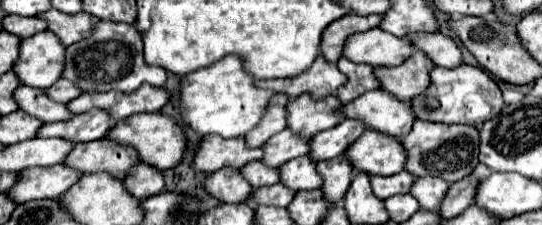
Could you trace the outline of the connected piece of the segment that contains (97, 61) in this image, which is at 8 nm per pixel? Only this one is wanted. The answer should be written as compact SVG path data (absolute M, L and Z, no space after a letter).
M95 22L91 36L79 40L79 44L71 44L65 48L65 68L63 76L79 86L83 92L109 92L119 90L123 94L135 92L141 84L163 86L167 80L167 72L159 66L147 66L143 60L143 42L139 40L139 32L135 32L133 24L119 22Z

